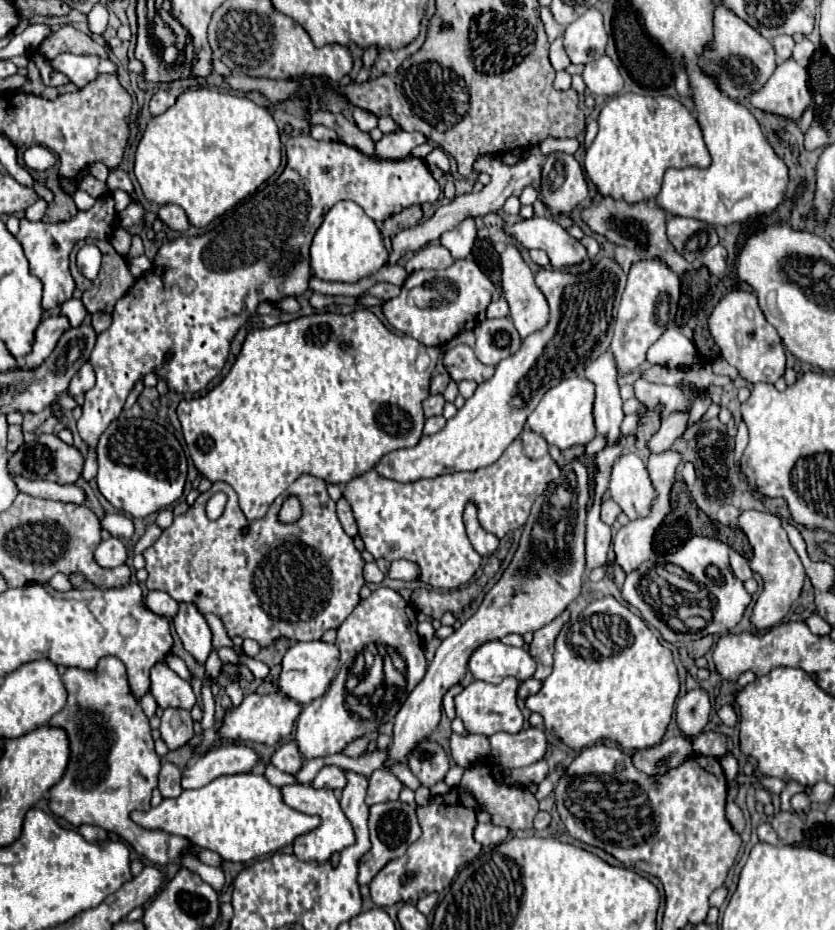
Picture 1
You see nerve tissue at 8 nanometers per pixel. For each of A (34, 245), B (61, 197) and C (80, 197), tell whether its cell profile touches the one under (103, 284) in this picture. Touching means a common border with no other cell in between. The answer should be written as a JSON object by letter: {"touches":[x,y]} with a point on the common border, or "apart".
{"A":{"touches":[70,270]},"B":"apart","C":"apart"}

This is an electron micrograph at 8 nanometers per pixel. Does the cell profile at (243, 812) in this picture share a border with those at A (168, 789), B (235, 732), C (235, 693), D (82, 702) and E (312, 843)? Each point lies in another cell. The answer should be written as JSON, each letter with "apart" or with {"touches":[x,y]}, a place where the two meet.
{"A":{"touches":[173,797]},"B":"apart","C":"apart","D":{"touches":[155,829]},"E":{"touches":[301,813]}}

